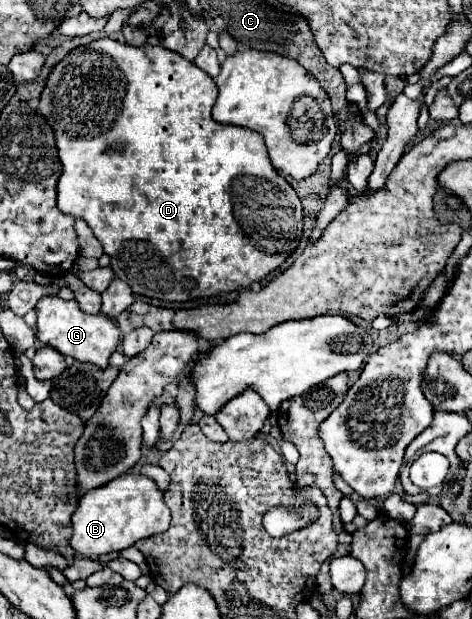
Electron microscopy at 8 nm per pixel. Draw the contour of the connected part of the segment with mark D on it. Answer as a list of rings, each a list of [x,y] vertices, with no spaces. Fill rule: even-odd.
[[[99,39],[89,43],[87,47],[77,47],[51,71],[47,79],[39,103],[39,113],[47,117],[49,125],[53,125],[55,129],[59,159],[63,163],[63,173],[57,185],[57,205],[63,213],[87,221],[87,225],[93,229],[95,237],[103,245],[103,251],[111,257],[113,273],[123,279],[135,295],[183,303],[191,299],[211,299],[223,293],[249,289],[253,283],[259,283],[267,275],[275,273],[287,261],[287,257],[295,253],[303,237],[303,205],[295,189],[271,165],[267,149],[263,145],[263,137],[243,127],[219,125],[217,121],[213,121],[211,109],[215,105],[215,99],[215,81],[209,79],[207,73],[197,69],[197,65],[193,65],[191,61],[159,45],[133,49],[131,45],[113,39]]]

